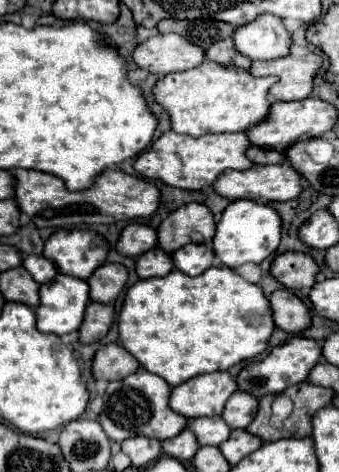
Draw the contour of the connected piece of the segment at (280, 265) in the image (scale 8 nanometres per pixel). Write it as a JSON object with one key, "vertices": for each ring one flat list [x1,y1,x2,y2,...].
{"vertices":[[285,252,271,262,271,276,291,290,311,288,317,272,319,268,313,258,301,252]]}

